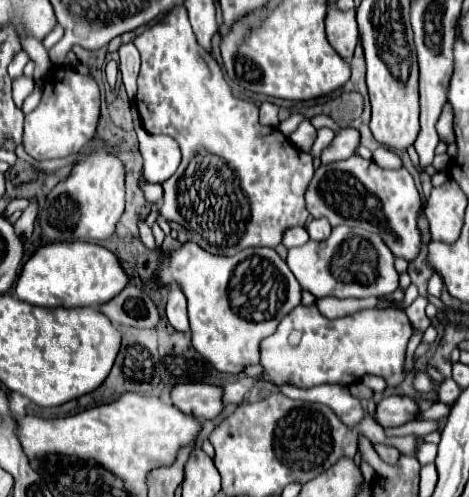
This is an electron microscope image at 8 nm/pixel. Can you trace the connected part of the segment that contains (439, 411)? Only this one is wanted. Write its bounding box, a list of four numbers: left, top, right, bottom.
[416,402,450,420]

